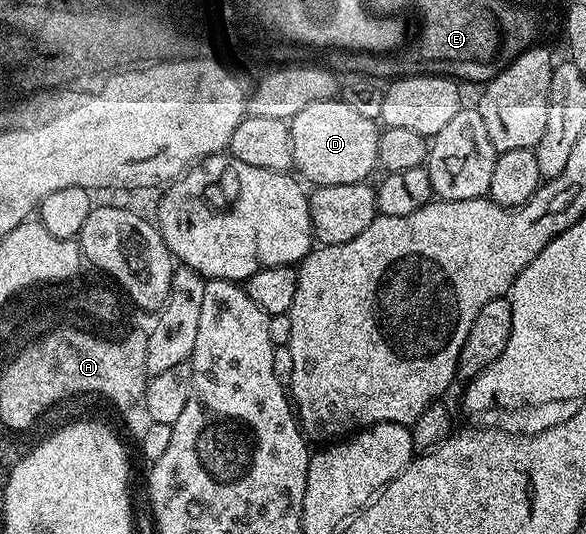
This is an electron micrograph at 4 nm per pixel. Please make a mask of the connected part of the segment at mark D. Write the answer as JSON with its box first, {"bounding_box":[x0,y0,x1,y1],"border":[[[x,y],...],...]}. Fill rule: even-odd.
{"bounding_box":[289,96,381,186],"border":[[[332,96],[329,98],[322,98],[320,102],[314,102],[309,104],[305,108],[301,108],[301,112],[297,112],[297,116],[293,116],[289,119],[289,125],[291,128],[291,147],[293,148],[293,166],[304,179],[305,177],[311,181],[311,184],[315,186],[332,186],[333,184],[353,184],[354,182],[362,182],[370,179],[370,174],[377,170],[379,166],[379,136],[381,133],[380,127],[377,125],[376,119],[366,118],[361,116],[361,112],[357,112],[353,108],[349,108],[349,104],[345,104],[338,97]]]}

